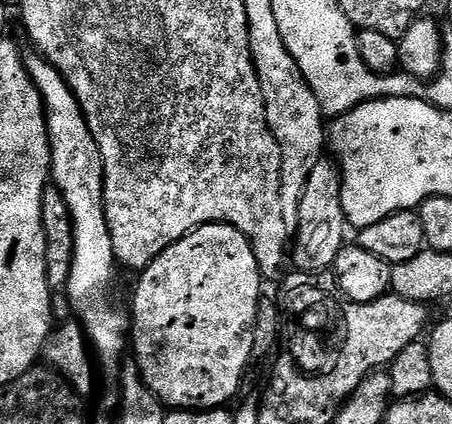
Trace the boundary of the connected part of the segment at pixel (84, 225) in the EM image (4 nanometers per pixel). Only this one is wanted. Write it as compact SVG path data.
M33 52L25 58L25 66L29 70L29 79L41 94L41 101L45 103L45 123L49 133L49 169L51 171L52 185L63 196L73 221L73 263L71 276L67 287L69 302L73 305L76 317L79 319L88 341L91 343L92 353L106 366L113 370L121 362L121 357L127 354L127 343L131 338L131 318L113 303L113 281L117 278L119 263L111 236L107 228L107 212L105 211L105 169L103 156L99 152L99 144L95 144L95 136L91 136L91 128L87 128L87 120L81 111L81 105L71 92L71 88L63 80L60 72L40 54Z

